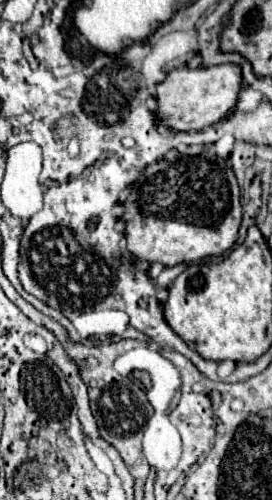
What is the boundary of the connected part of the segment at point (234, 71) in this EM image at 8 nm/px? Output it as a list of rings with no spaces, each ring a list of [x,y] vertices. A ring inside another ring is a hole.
[[[220,64],[210,68],[176,68],[162,84],[156,86],[156,102],[160,114],[166,116],[166,124],[174,130],[202,130],[222,120],[238,100],[242,90],[242,68],[236,64]]]

